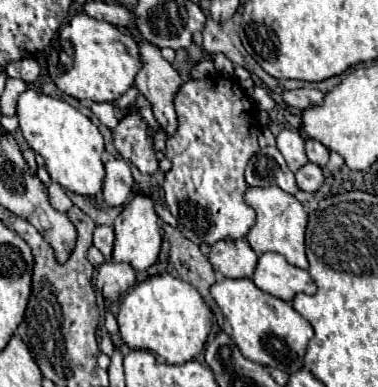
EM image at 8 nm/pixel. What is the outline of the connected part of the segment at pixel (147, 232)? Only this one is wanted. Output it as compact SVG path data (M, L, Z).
M135 193L133 199L123 207L119 217L115 219L115 249L113 249L113 261L119 263L131 263L133 269L145 271L157 261L159 247L161 247L161 221L155 213L155 199L145 193Z

